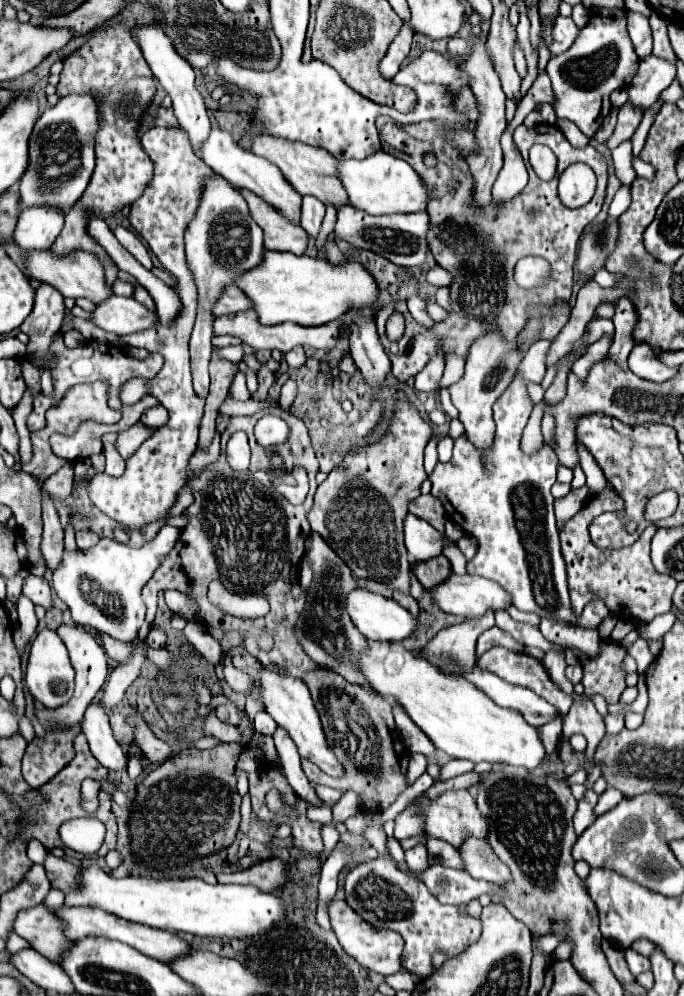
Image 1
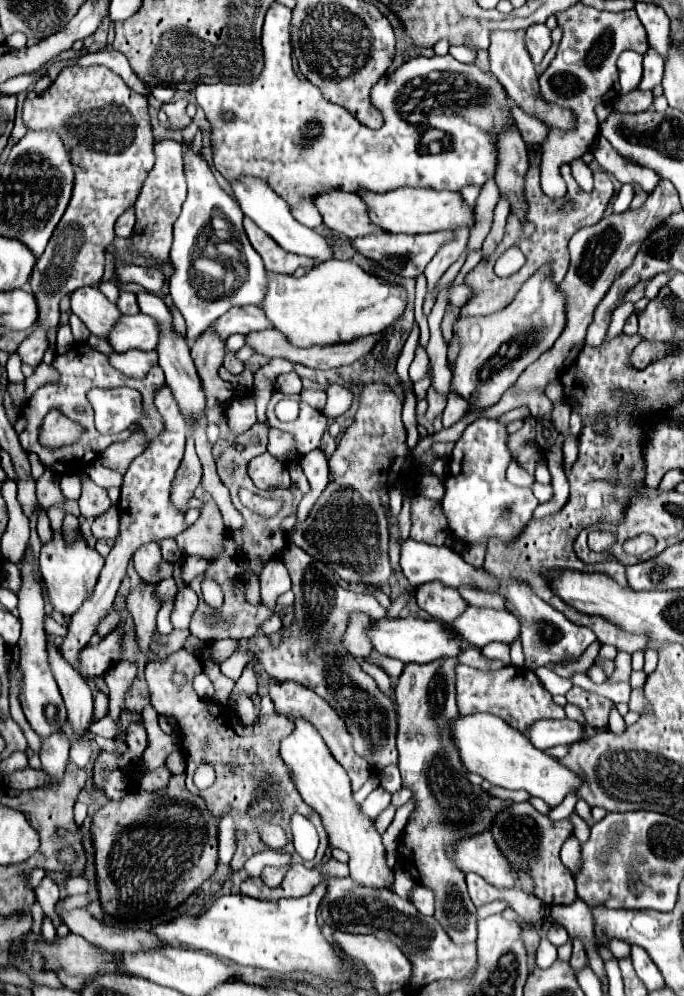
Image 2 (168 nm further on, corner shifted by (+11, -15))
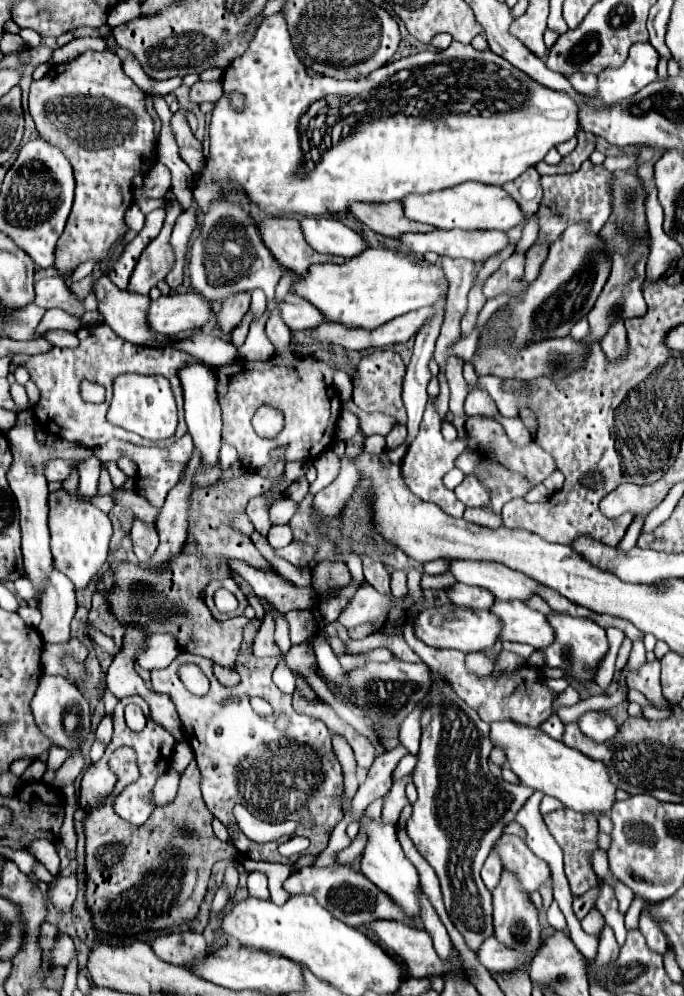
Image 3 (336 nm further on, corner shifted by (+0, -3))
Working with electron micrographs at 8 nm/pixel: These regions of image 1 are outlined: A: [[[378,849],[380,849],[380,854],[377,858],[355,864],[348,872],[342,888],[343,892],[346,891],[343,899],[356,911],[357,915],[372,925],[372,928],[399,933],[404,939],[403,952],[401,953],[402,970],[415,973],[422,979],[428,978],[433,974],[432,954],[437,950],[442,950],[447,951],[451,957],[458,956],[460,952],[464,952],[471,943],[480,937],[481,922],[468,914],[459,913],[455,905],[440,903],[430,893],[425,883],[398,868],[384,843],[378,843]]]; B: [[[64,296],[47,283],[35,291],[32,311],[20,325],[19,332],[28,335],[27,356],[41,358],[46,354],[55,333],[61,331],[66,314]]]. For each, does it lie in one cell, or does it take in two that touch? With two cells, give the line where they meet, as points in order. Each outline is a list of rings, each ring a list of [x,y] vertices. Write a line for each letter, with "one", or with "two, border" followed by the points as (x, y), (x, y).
A: one
B: one

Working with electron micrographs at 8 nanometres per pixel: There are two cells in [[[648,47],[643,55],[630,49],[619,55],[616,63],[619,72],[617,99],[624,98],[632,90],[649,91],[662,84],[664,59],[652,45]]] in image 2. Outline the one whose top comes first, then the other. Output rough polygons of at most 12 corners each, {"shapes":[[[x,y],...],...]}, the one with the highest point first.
{"shapes":[[[648,46],[643,54],[638,89],[649,91],[662,84],[664,59]],[[635,50],[619,55],[618,97],[638,89],[643,56]]]}

